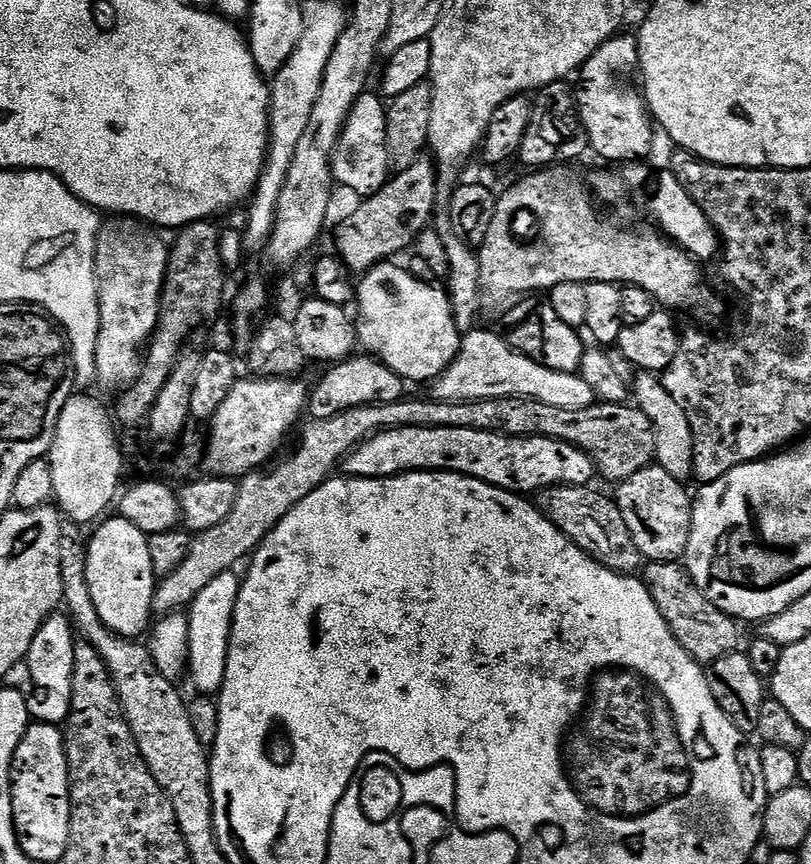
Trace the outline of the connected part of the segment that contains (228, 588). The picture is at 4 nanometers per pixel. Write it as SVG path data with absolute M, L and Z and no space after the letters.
M233 571L220 574L198 594L192 605L189 605L186 614L189 622L186 670L188 679L190 678L202 694L217 695L224 684L230 630L233 628L234 608L237 606L241 583L239 575Z

